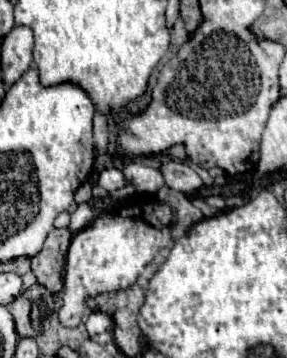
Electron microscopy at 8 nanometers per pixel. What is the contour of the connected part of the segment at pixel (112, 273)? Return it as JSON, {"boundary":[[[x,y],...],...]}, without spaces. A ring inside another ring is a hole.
{"boundary":[[[144,200],[142,210],[138,206],[122,206],[118,212],[100,214],[92,224],[74,234],[64,266],[64,296],[58,310],[62,326],[78,326],[86,300],[104,292],[118,292],[134,286],[136,278],[154,260],[160,248],[170,242],[170,224],[174,212],[170,204],[160,200]]]}

